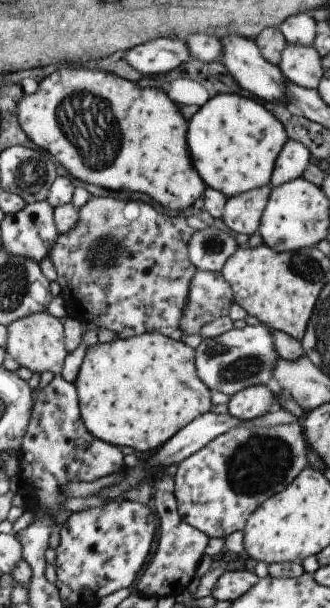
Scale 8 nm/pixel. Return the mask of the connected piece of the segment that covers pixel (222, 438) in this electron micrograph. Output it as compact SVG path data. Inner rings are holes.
M300 421L276 426L232 428L183 459L174 474L174 499L180 519L210 538L225 538L243 530L246 520L264 500L282 491L307 467L306 444Z

